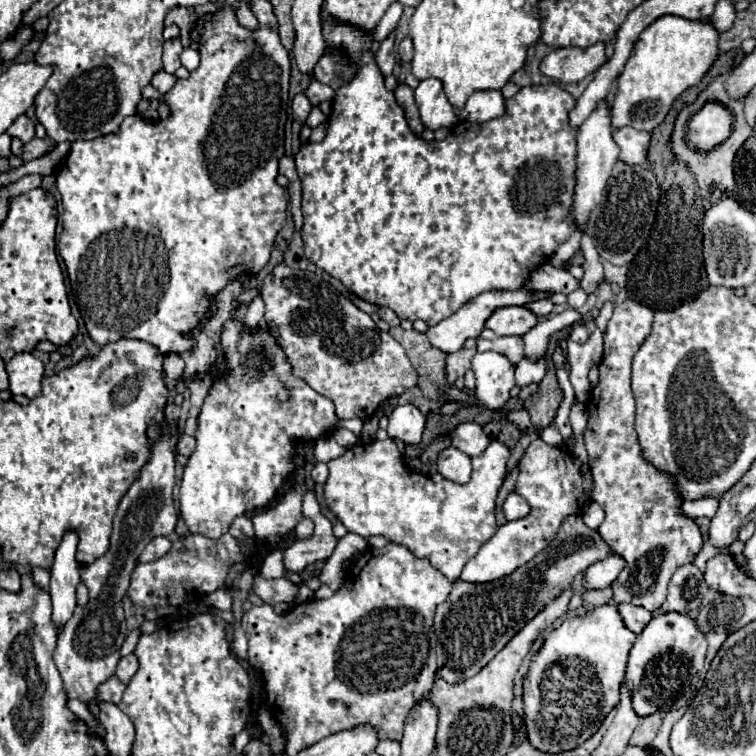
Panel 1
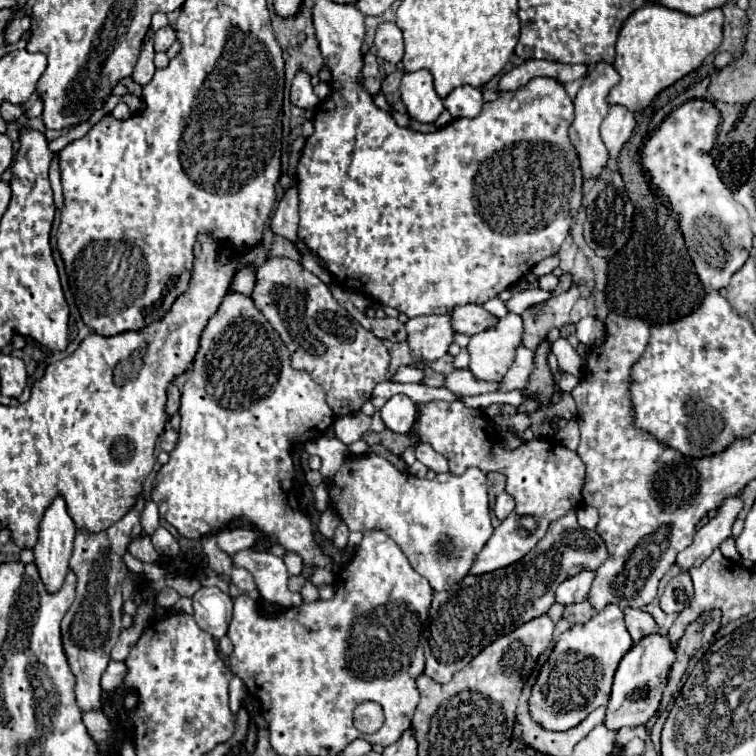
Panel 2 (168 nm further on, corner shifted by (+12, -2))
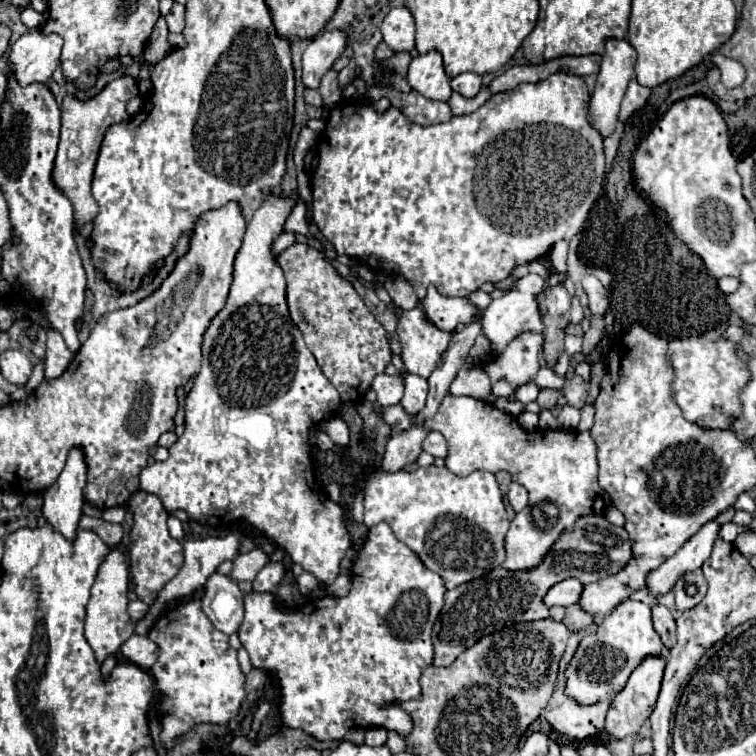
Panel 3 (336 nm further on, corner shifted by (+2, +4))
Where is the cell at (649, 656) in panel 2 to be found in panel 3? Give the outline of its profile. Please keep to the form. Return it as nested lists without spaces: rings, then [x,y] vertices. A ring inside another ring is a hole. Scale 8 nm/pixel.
[[[648,656],[630,676],[628,684],[624,686],[622,692],[616,694],[616,698],[610,704],[610,710],[606,714],[606,732],[614,738],[626,738],[626,736],[634,736],[638,734],[640,726],[644,724],[644,720],[650,716],[650,712],[654,710],[658,692],[660,692],[660,684],[662,684],[662,672],[666,668],[666,662],[662,656]]]

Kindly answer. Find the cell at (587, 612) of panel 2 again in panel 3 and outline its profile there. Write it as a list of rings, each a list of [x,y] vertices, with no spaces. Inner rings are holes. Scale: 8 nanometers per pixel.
[[[572,604],[566,608],[564,624],[570,632],[580,632],[580,630],[588,628],[592,622],[594,622],[594,616],[590,616],[588,612],[582,612],[582,608],[578,608],[578,604]]]

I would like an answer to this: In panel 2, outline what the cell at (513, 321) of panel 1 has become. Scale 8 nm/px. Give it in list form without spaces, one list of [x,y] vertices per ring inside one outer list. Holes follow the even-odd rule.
[[[476,304],[460,306],[452,312],[452,328],[456,332],[468,334],[468,336],[496,328],[496,324],[498,324],[498,318],[492,316],[488,310],[484,310],[482,306],[476,306]]]

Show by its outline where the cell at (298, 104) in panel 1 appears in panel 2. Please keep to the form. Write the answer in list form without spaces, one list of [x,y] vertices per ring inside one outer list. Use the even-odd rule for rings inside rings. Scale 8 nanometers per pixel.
[[[298,72],[294,82],[292,82],[292,88],[290,88],[290,102],[298,108],[310,108],[314,110],[318,106],[318,96],[314,96],[312,92],[312,84],[310,84],[310,76],[304,74],[304,72]]]

